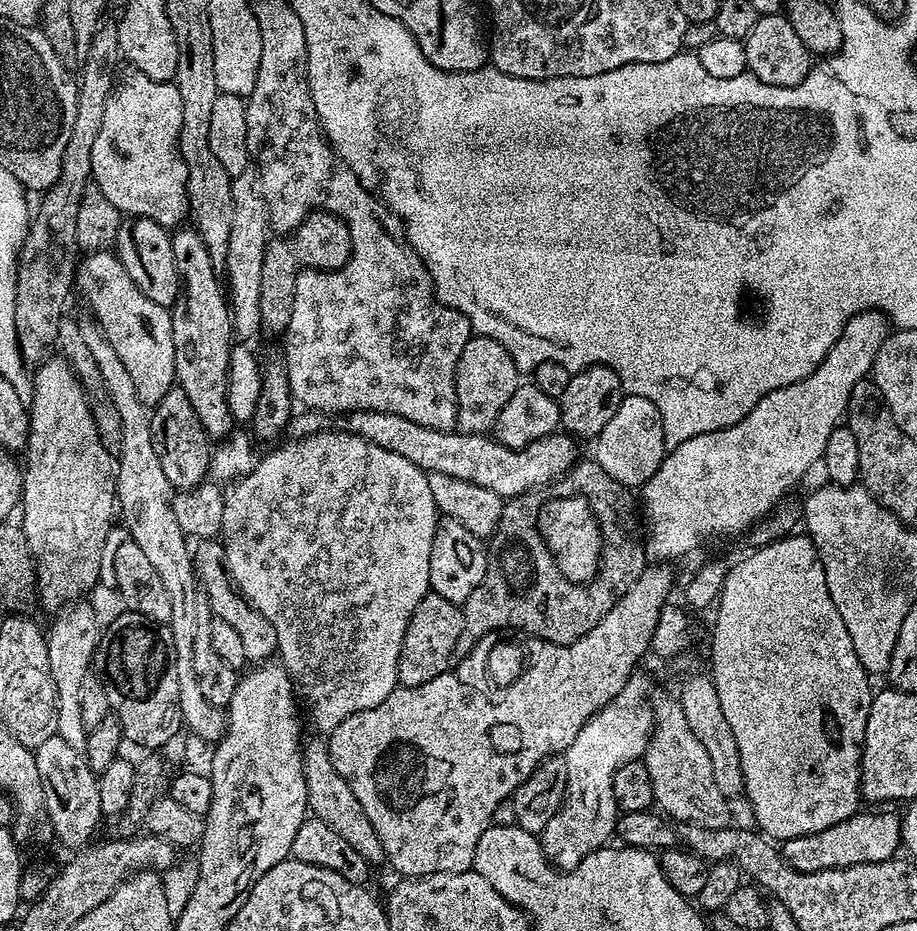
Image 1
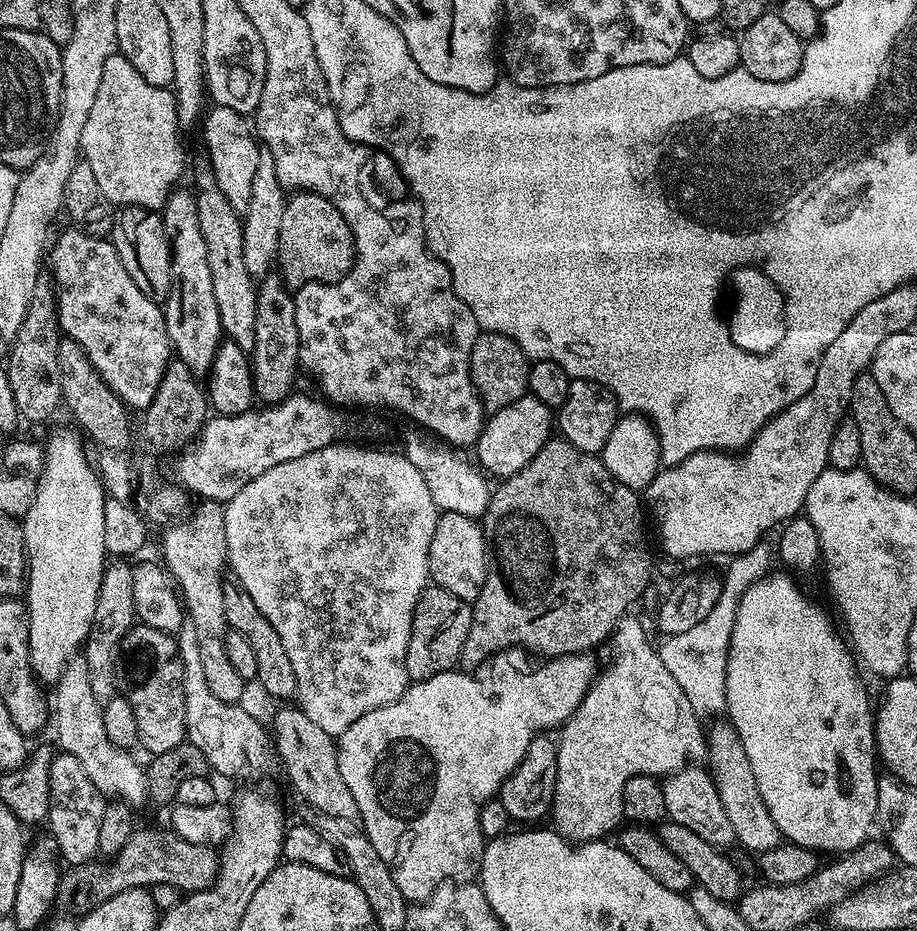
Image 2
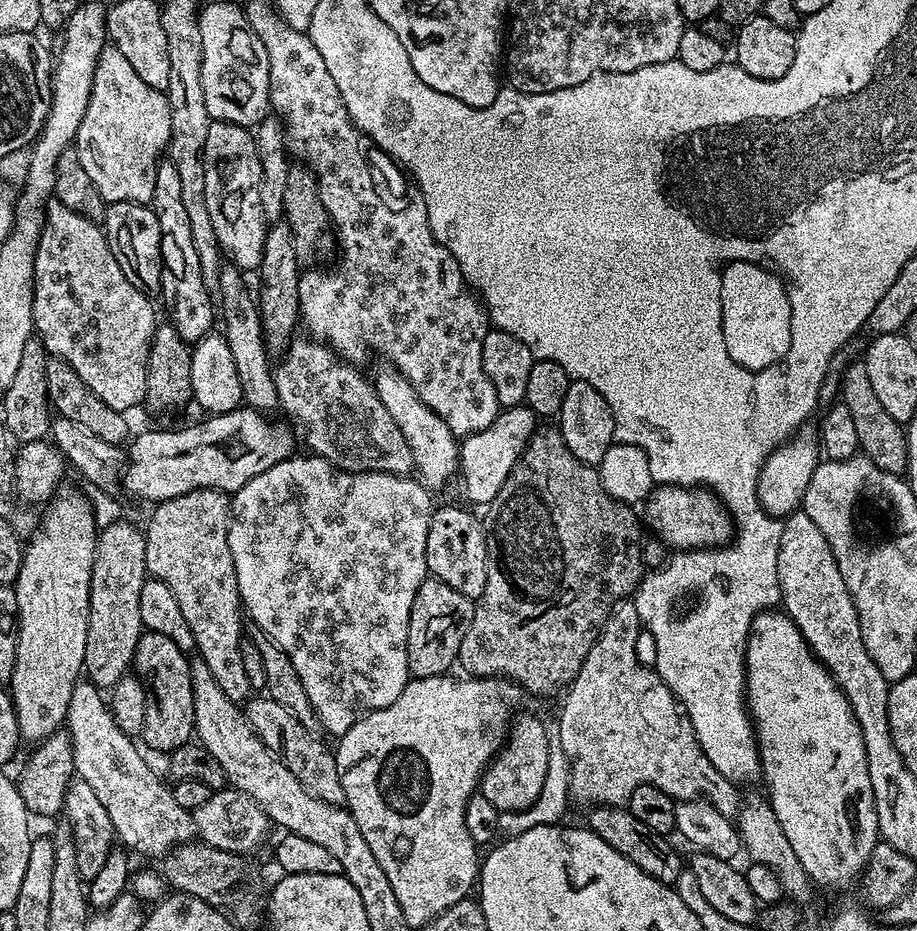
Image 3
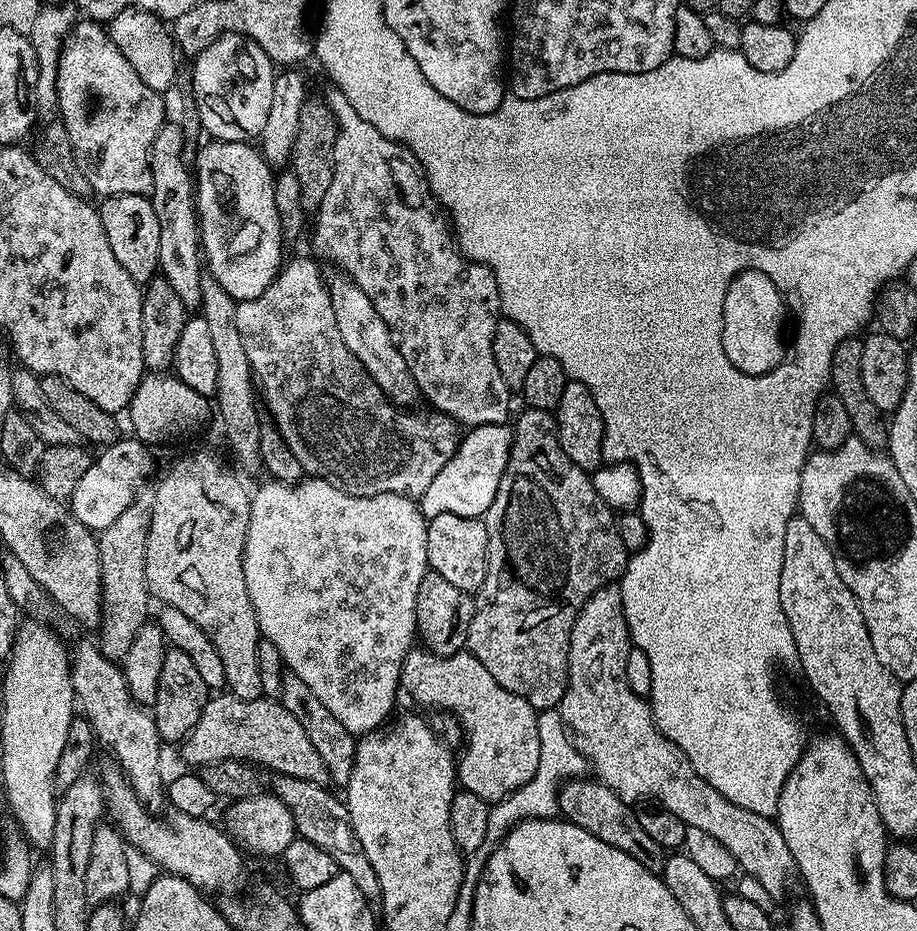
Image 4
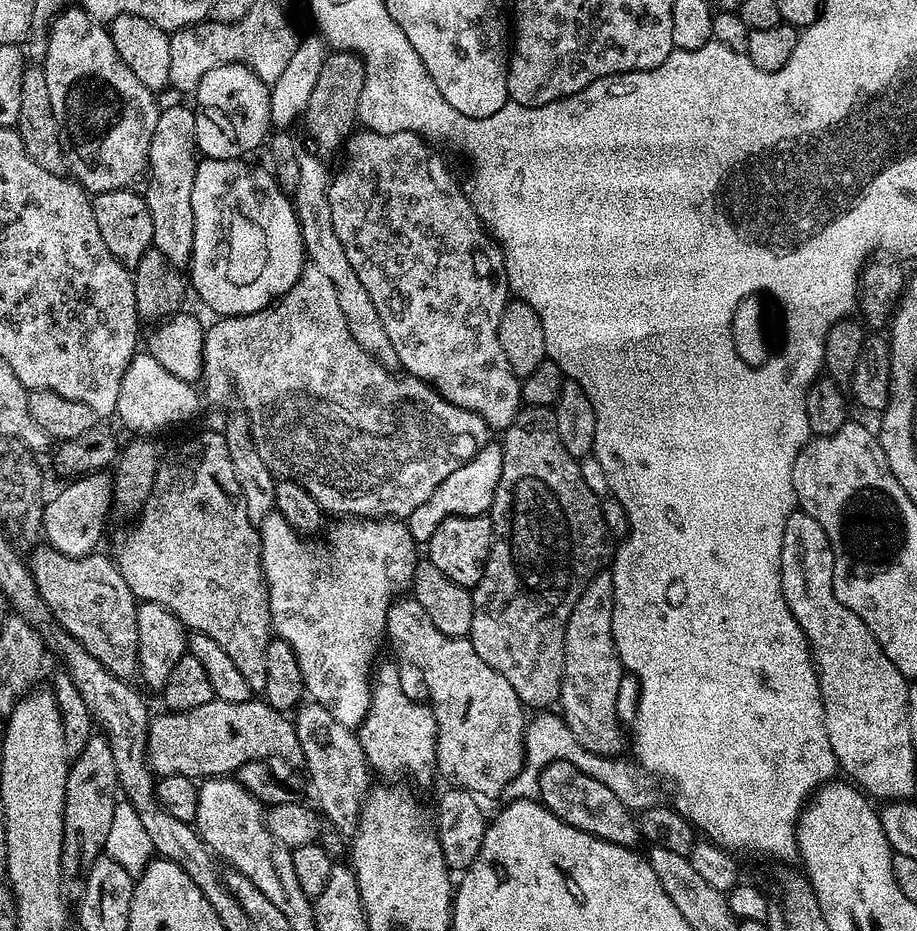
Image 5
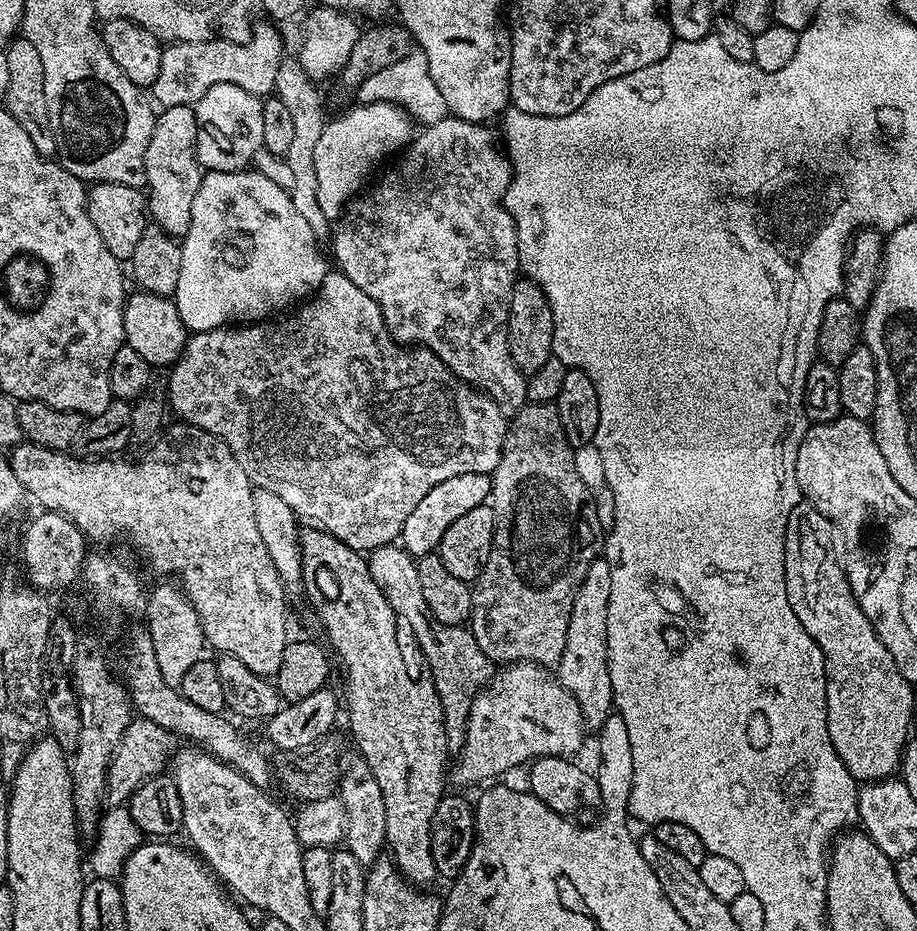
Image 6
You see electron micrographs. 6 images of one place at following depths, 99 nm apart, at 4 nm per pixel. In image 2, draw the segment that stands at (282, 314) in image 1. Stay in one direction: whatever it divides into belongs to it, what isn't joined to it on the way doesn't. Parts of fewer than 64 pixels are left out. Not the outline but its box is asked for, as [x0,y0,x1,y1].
[278,191,356,290]

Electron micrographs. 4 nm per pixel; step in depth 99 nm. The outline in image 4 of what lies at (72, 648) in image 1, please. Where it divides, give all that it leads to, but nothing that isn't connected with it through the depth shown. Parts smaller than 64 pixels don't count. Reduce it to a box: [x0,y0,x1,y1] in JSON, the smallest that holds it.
[102,766,248,893]

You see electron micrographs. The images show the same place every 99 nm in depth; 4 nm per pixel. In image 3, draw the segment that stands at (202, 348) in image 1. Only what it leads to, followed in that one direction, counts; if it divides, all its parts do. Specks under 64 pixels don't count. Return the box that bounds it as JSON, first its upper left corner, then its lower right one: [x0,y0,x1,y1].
[151,159,217,342]

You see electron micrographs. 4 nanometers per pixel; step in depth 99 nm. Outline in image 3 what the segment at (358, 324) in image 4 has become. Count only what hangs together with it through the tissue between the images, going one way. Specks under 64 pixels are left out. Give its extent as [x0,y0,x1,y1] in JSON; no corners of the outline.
[374,366,460,490]

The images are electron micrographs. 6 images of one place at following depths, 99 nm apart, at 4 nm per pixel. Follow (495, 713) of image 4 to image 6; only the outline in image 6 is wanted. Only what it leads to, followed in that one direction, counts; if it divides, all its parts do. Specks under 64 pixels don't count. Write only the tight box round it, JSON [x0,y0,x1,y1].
[367,543,494,741]

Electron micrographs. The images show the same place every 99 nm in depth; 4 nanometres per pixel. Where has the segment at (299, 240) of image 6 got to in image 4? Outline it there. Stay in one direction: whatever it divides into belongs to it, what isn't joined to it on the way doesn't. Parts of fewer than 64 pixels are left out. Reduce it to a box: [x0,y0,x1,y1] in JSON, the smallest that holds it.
[194,139,286,300]

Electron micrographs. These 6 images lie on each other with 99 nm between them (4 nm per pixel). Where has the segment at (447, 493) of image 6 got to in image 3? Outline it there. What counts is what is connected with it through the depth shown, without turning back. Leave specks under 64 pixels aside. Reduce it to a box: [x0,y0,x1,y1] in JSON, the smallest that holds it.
[459,406,538,506]

